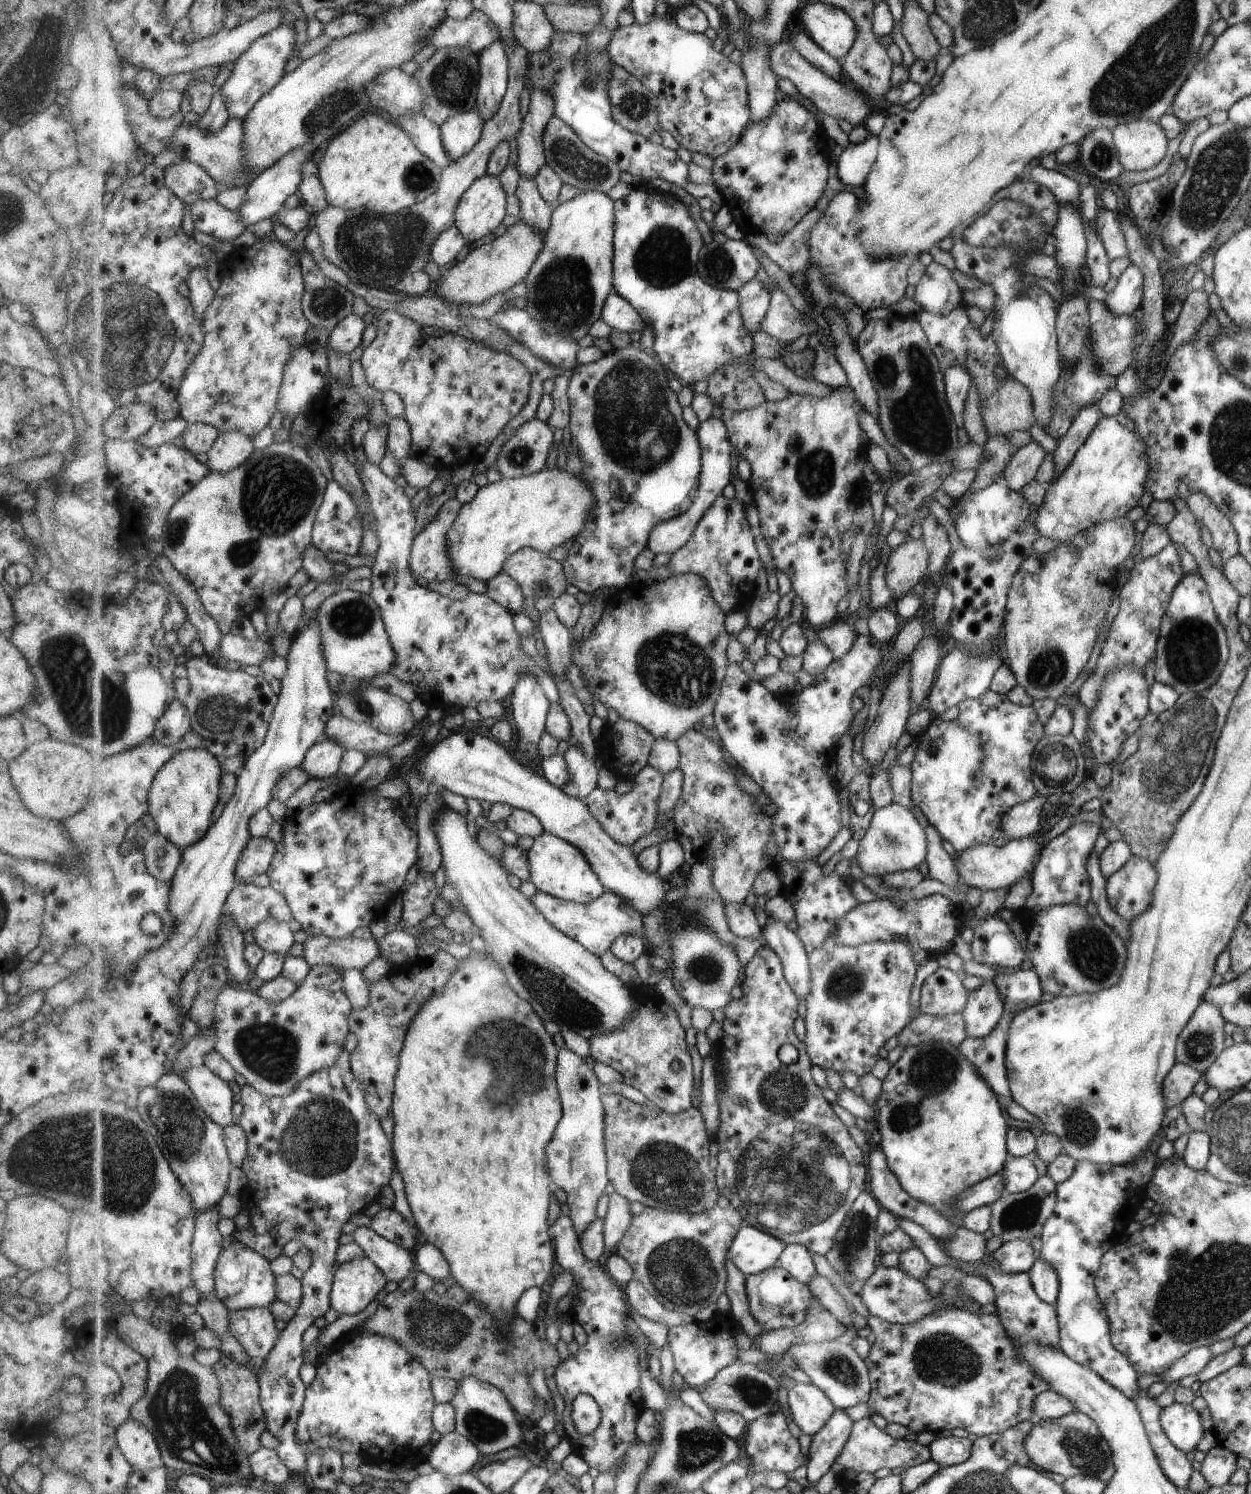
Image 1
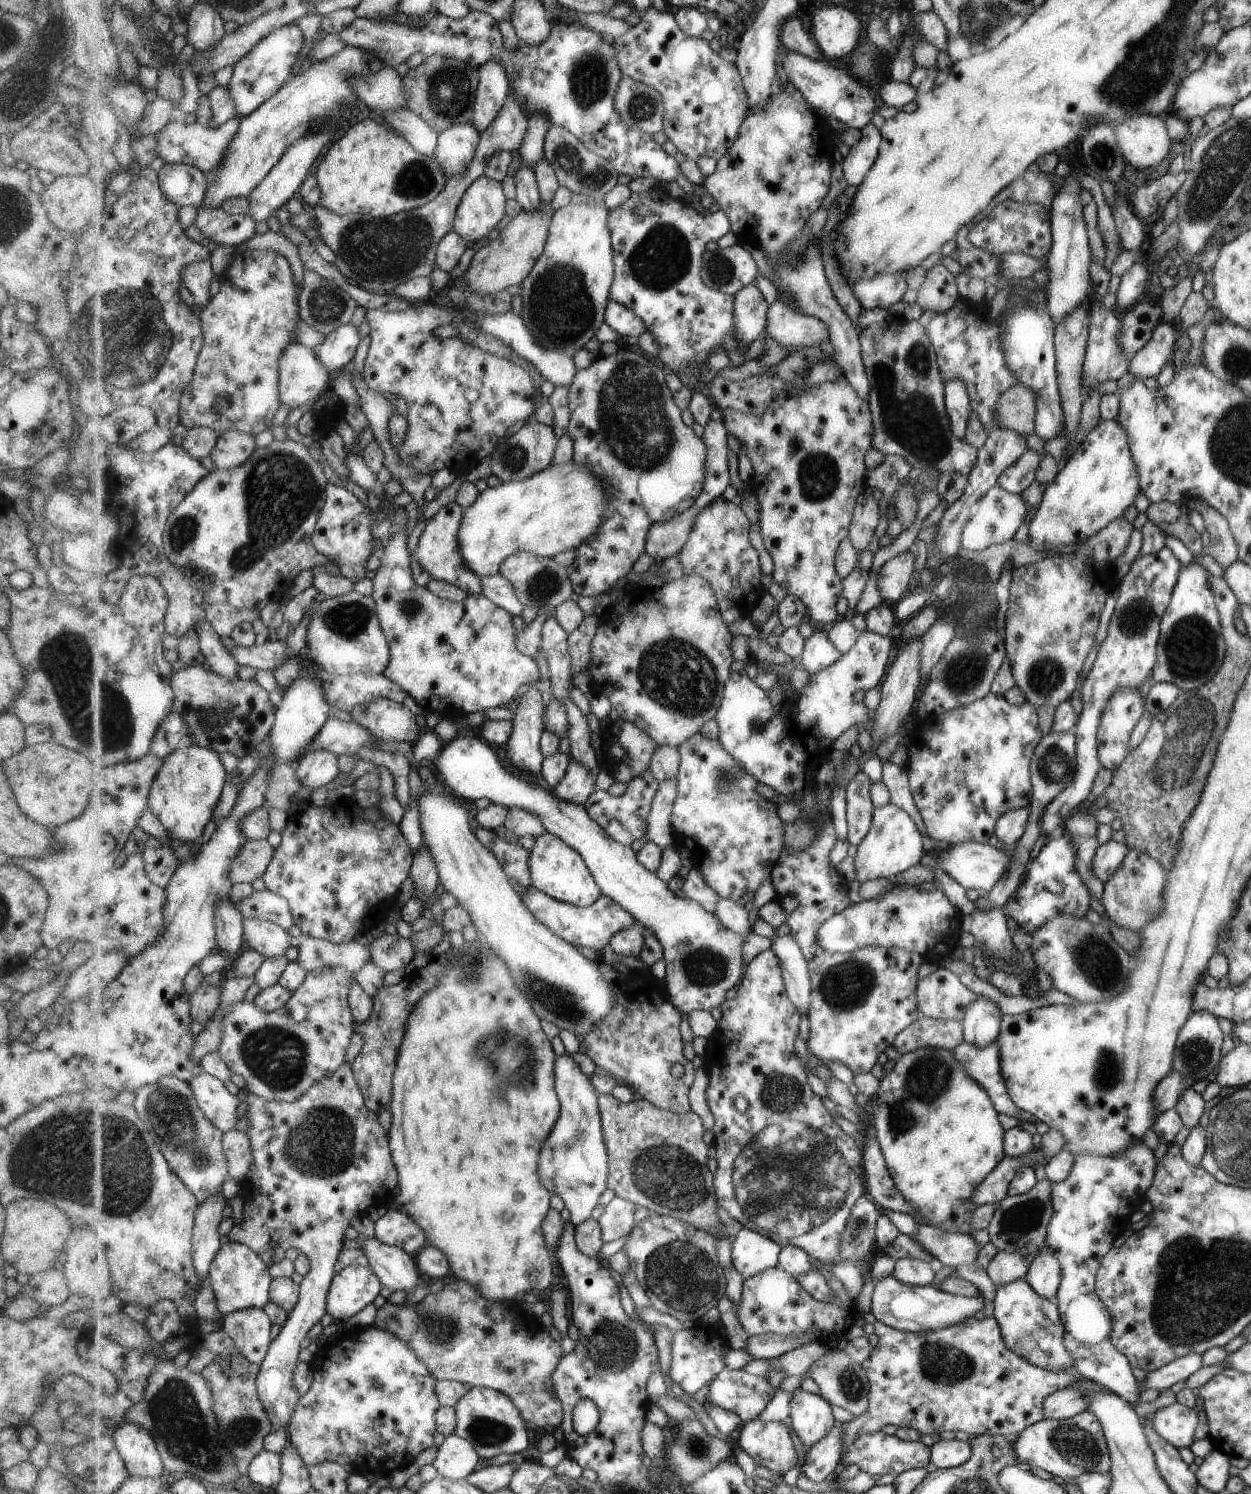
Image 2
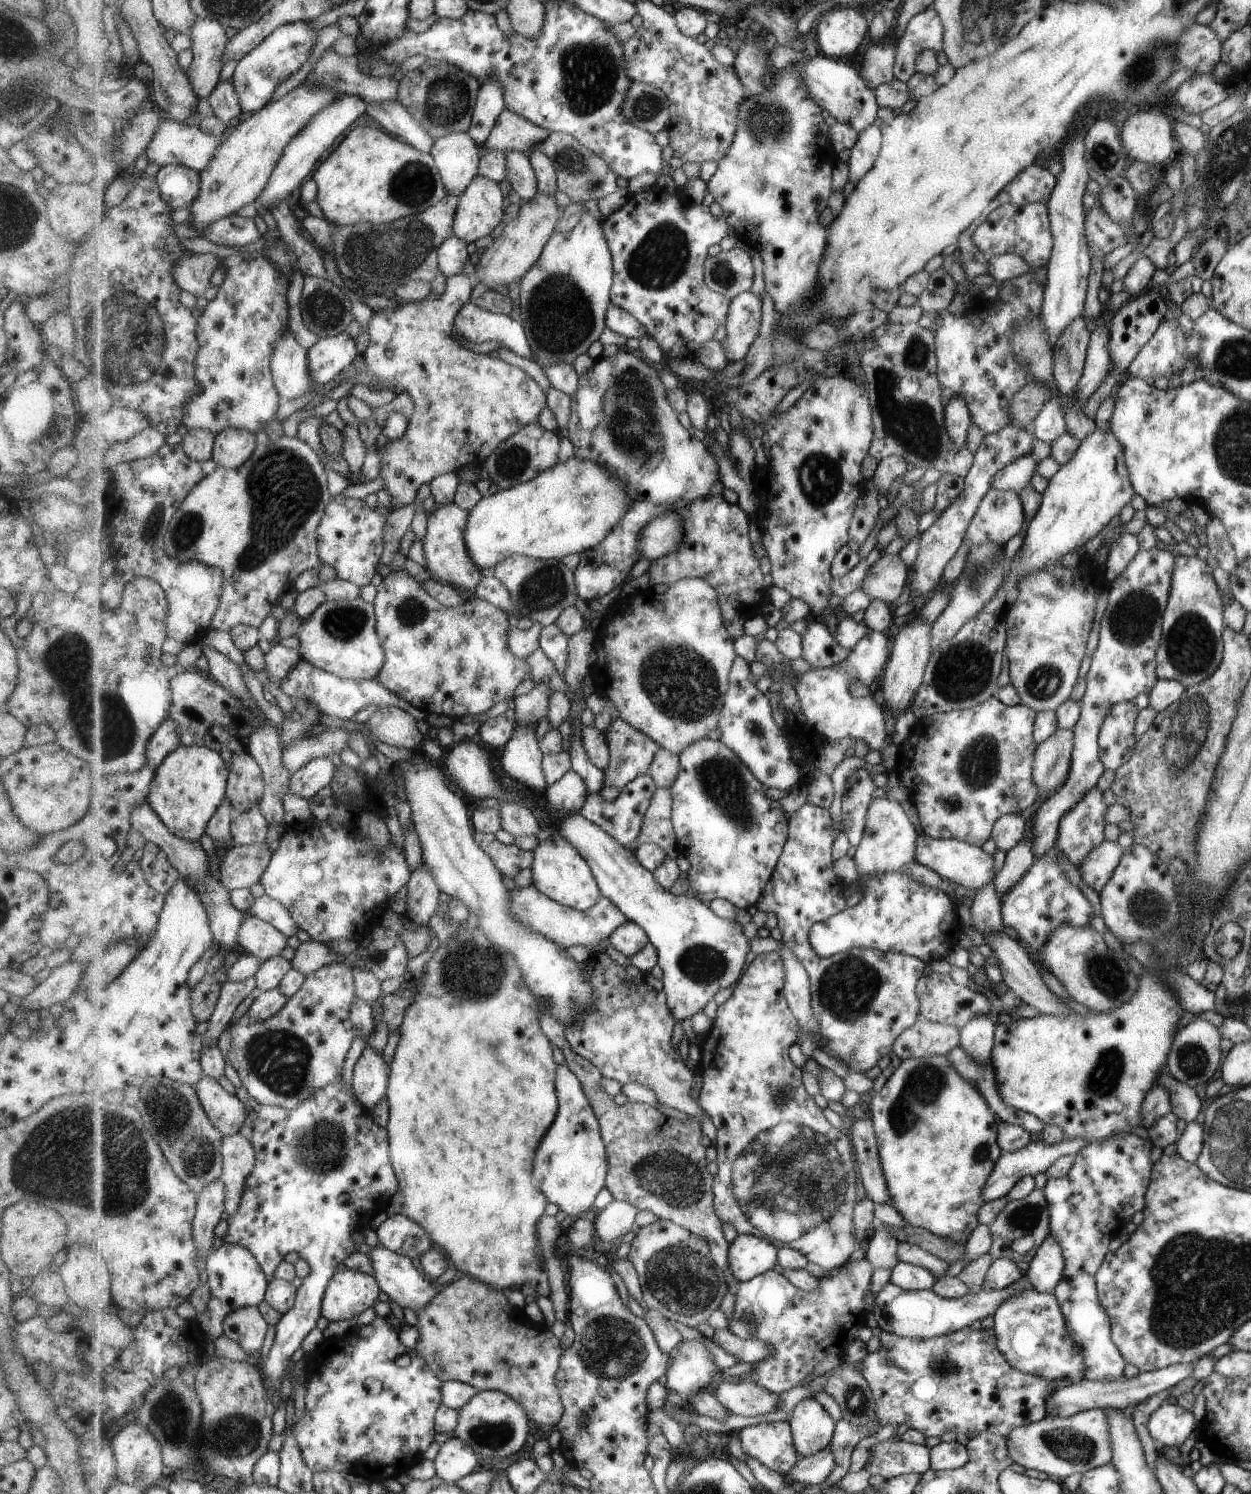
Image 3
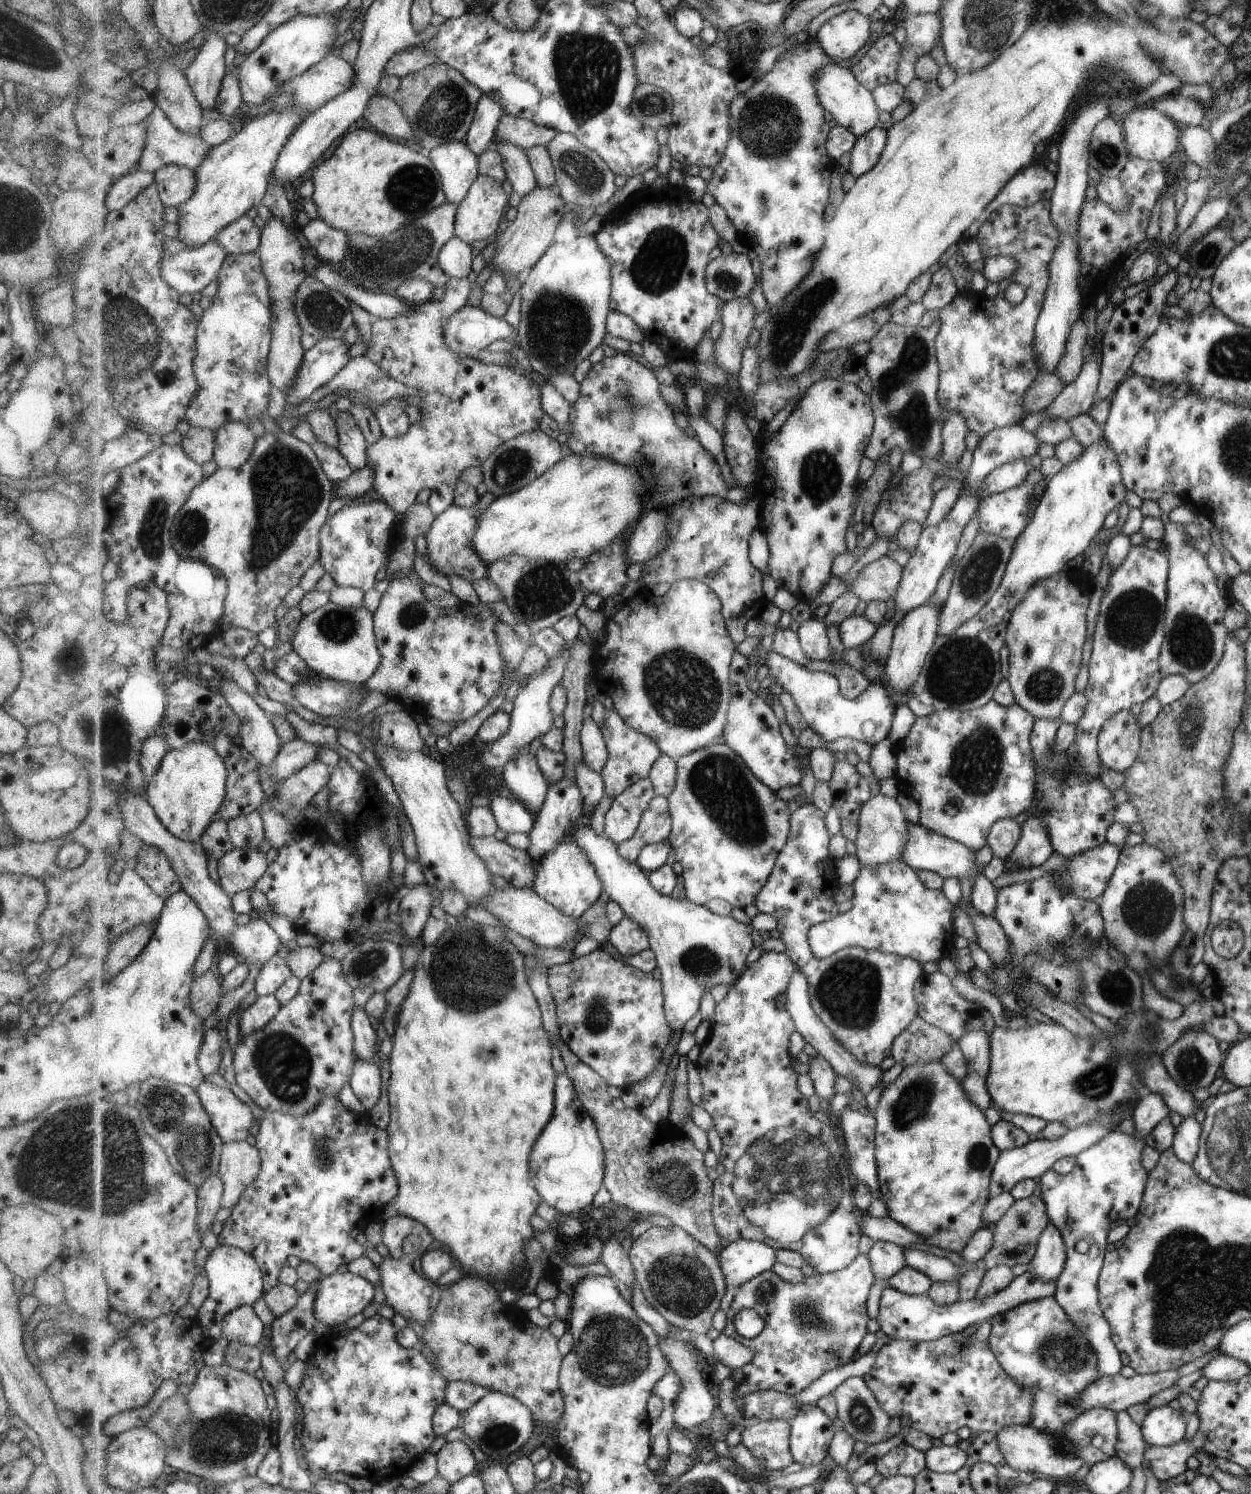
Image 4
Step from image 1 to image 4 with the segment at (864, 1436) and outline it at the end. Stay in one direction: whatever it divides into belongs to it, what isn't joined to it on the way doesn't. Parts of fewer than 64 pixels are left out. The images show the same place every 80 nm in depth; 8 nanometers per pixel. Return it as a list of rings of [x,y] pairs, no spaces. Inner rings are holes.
[[[901,1442],[886,1455],[875,1460],[878,1472],[886,1477],[903,1475],[914,1477],[920,1470],[926,1468],[924,1452],[915,1450],[912,1446]]]

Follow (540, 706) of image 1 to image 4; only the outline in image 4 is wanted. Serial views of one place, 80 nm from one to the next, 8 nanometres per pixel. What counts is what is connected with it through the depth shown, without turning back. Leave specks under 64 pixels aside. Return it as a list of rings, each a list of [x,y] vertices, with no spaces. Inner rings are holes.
[[[523,749],[506,764],[502,776],[509,792],[537,818],[548,795],[547,778],[537,757],[529,749]]]

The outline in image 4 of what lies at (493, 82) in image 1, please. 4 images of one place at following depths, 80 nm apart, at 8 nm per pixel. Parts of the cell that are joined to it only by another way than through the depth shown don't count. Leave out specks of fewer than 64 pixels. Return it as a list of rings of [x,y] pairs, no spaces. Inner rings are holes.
[[[484,92],[475,120],[466,136],[466,143],[478,157],[494,146],[497,129],[505,110],[499,100]]]

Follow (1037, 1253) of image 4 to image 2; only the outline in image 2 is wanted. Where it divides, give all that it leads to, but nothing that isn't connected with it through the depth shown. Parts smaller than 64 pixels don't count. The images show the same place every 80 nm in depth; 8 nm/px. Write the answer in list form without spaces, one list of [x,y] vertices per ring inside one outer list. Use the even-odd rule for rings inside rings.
[[[1043,1246],[1039,1254],[1033,1258],[1025,1274],[1025,1280],[1041,1298],[1054,1299],[1060,1274],[1057,1258],[1049,1248]]]

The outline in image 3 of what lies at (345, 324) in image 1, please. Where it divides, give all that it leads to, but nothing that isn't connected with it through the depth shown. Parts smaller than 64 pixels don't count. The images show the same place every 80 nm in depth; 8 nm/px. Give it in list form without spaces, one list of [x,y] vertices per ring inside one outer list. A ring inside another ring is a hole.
[[[349,332],[325,337],[309,349],[309,368],[317,384],[335,380],[357,358],[357,342]]]

